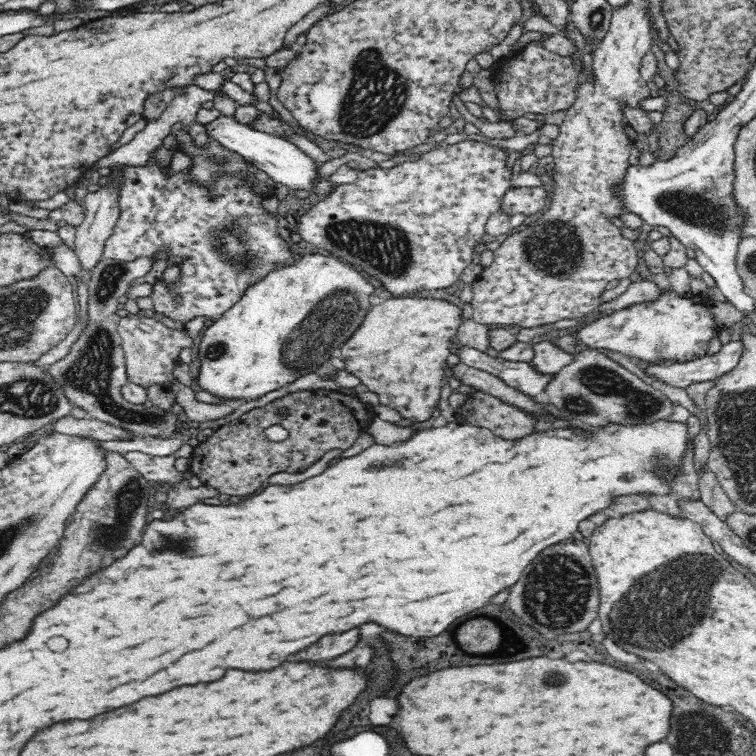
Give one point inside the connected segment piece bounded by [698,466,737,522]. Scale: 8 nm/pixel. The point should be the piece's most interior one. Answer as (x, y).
(712, 495)

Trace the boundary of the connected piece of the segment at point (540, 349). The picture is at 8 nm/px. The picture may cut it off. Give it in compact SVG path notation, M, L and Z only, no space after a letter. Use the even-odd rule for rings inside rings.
M540 341L532 344L534 358L529 363L540 374L555 374L564 366L576 360L574 354L568 354L560 347L556 347L552 341Z

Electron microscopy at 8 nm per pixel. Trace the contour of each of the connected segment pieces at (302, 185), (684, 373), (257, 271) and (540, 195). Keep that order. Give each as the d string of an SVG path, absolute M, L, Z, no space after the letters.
M223 115L216 118L216 120L212 120L210 124L206 124L204 127L206 136L214 138L220 147L228 149L232 153L238 153L240 157L252 162L254 166L266 172L271 181L280 183L294 192L307 189L318 194L328 194L337 187L331 183L329 177L327 179L316 177L318 171L314 160L282 137L254 130L246 124L240 124L234 117Z
M741 340L730 341L722 345L720 351L714 356L704 356L704 358L698 358L698 360L684 364L652 364L646 366L644 372L656 380L661 380L664 384L684 389L692 382L701 383L705 380L714 380L714 378L734 370L734 367L739 364L742 351Z
M156 151L150 154L150 160L145 165L121 165L117 170L121 180L117 198L120 217L110 238L105 242L103 256L124 262L132 262L142 256L152 259L158 252L169 258L182 256L184 260L177 264L181 270L179 281L166 285L160 279L152 285L149 297L152 299L153 309L177 321L181 326L200 316L214 322L239 301L246 288L266 278L266 274L270 274L272 270L294 264L294 256L276 229L277 219L262 207L264 198L254 191L254 187L250 187L250 181L246 181L242 175L220 173L217 181L209 187L202 183L190 183L190 171L186 169L169 176L170 166L158 165L154 157Z
M513 187L505 192L500 210L510 217L516 214L528 217L542 210L546 204L548 204L548 194L544 187Z

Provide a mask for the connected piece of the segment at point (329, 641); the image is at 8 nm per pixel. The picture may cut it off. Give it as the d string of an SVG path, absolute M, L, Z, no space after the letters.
M354 628L354 630L348 630L344 634L330 634L330 636L324 636L320 638L316 644L312 644L310 648L306 650L300 650L296 656L298 660L328 660L328 658L336 658L348 650L352 650L356 646L360 638L360 628Z

